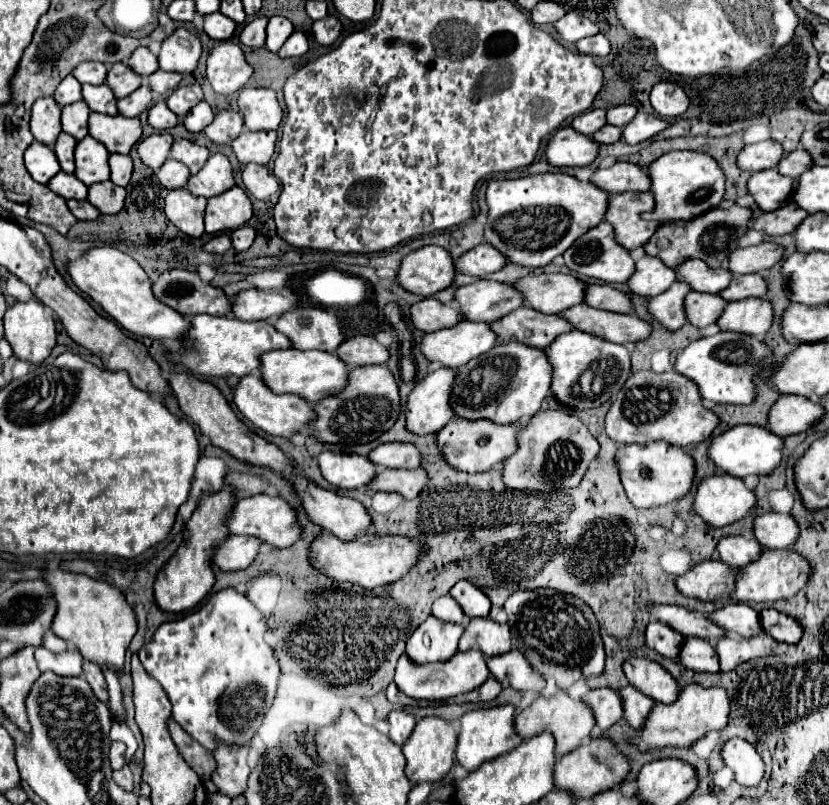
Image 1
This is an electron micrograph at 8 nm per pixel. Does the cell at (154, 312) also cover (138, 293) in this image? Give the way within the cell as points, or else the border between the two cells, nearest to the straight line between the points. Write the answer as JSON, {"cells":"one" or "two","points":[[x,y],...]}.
{"cells":"one","points":[[144,302]]}

